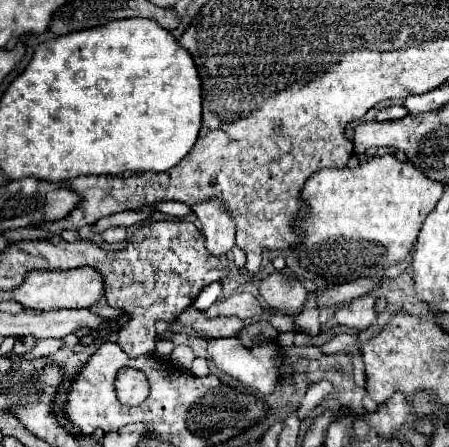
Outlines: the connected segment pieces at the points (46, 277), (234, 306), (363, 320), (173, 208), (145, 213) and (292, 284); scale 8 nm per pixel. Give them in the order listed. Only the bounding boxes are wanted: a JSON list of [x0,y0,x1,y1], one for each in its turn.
[[11,267,105,311],[205,293,267,319],[335,295,377,331],[153,203,191,217],[93,207,153,233],[259,271,307,315]]

